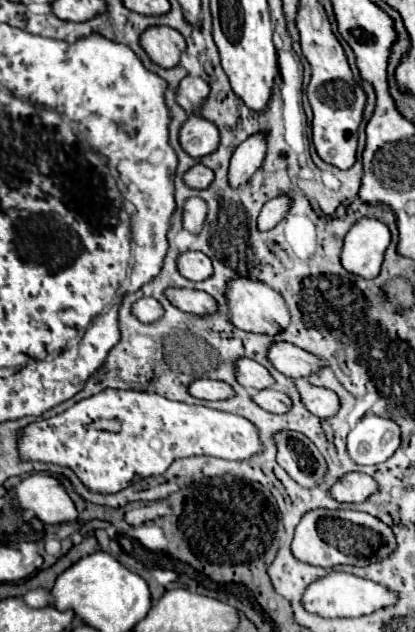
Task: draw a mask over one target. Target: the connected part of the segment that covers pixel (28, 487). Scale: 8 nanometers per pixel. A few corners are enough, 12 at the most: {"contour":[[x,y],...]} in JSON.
{"contour":[[48,474],[16,486],[22,510],[44,524],[74,522],[76,506]]}

